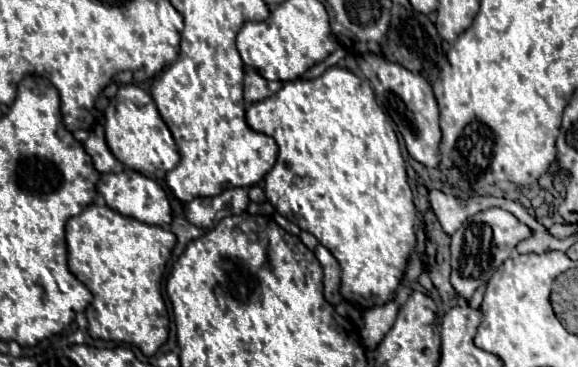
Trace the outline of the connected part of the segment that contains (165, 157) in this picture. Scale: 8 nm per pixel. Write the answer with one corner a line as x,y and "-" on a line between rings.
121,86
115,100
107,104
105,140
119,162
149,178
163,180
165,174
179,164
179,152
167,124
163,122
153,98
139,86

